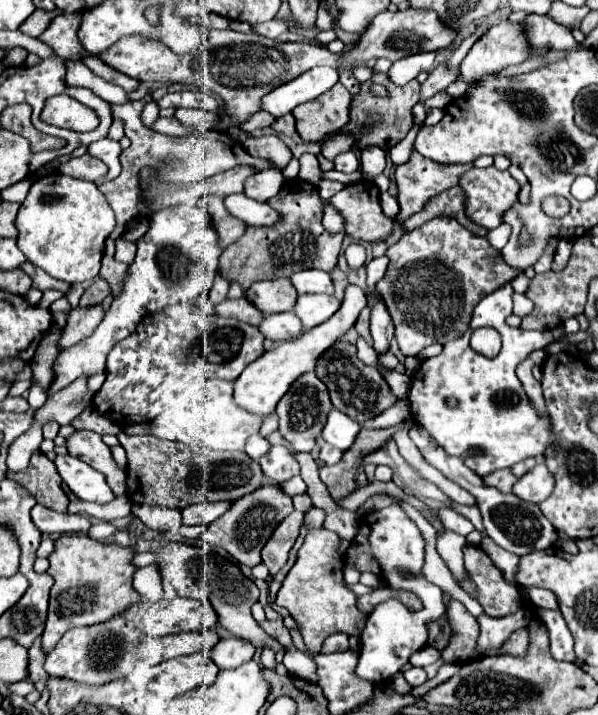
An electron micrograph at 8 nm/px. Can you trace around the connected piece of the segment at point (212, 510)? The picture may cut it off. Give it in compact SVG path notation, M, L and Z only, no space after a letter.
M219 501L219 503L197 503L189 505L181 511L185 525L209 525L217 517L221 517L231 507L231 501Z

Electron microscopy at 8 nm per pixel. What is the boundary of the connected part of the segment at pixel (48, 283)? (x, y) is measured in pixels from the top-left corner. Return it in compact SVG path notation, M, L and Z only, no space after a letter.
M25 261L21 265L21 269L33 279L33 289L39 289L39 291L45 291L45 289L57 289L61 293L67 293L67 283L59 281L59 279L53 279L51 275L47 275L41 267Z

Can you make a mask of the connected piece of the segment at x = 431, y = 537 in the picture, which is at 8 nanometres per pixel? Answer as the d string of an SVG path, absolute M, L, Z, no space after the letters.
M404 501L399 504L408 517L417 524L426 542L425 563L423 566L425 578L448 593L452 599L463 603L473 617L479 617L483 613L483 607L457 585L451 571L438 554L436 550L436 531L433 526L412 505Z

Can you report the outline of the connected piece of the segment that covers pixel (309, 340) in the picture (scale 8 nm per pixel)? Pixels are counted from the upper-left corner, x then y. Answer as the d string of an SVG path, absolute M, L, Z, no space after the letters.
M349 285L345 289L345 297L343 303L339 307L339 311L329 317L325 323L321 323L319 327L313 327L311 331L305 331L301 337L291 339L291 341L283 341L277 347L273 347L271 351L265 351L261 357L257 357L251 365L245 367L245 371L235 379L233 387L233 397L235 403L245 409L251 415L271 415L275 413L275 407L279 403L279 399L287 393L291 381L295 381L299 375L303 375L305 371L313 371L315 369L315 359L327 349L331 347L331 343L335 343L349 327L353 327L357 315L361 313L361 309L367 305L365 301L365 291L357 285Z

